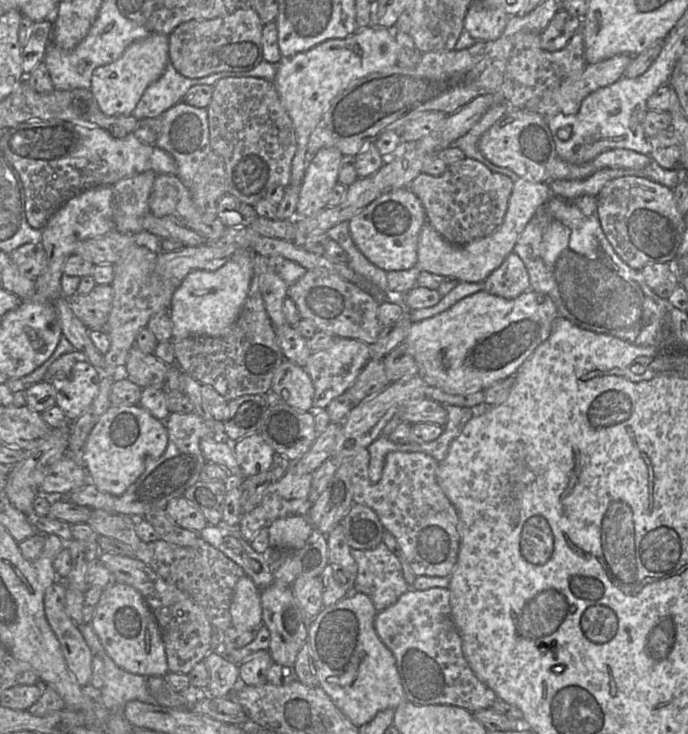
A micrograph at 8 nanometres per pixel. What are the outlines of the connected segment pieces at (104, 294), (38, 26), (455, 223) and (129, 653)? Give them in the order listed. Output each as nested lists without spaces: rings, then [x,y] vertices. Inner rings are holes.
[[[96,285],[88,294],[67,299],[73,314],[90,330],[105,330],[112,309],[113,289],[110,285]]]
[[[22,19],[19,30],[19,44],[24,60],[24,69],[29,74],[42,63],[48,45],[51,43],[53,29],[51,19],[35,21]]]
[[[464,158],[447,166],[440,176],[421,173],[409,185],[419,198],[430,224],[447,242],[466,245],[493,233],[502,223],[514,182],[484,164]]]
[[[116,581],[106,586],[96,604],[90,625],[108,656],[121,669],[144,677],[169,673],[161,631],[142,595],[135,588]]]

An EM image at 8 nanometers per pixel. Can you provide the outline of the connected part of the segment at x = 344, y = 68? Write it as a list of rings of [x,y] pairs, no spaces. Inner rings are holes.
[[[367,26],[359,28],[349,37],[324,41],[307,51],[281,60],[274,85],[292,120],[298,148],[292,162],[291,181],[284,189],[284,197],[275,205],[277,219],[295,220],[309,137],[319,125],[333,98],[354,80],[398,64],[399,51],[394,29]]]

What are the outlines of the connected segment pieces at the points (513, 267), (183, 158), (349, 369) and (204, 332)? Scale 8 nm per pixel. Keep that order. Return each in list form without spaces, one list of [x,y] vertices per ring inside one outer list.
[[[511,253],[484,281],[484,291],[505,298],[515,299],[530,289],[529,274],[521,258]]]
[[[179,102],[165,111],[161,119],[162,125],[157,133],[155,145],[174,158],[177,166],[176,175],[189,188],[201,162],[212,152],[207,109]]]
[[[338,338],[331,346],[311,353],[304,369],[314,386],[313,410],[326,409],[333,399],[344,394],[370,359],[370,346],[349,338]]]
[[[233,255],[219,269],[192,271],[179,283],[169,309],[173,340],[193,335],[220,337],[231,331],[245,303],[254,275],[253,257],[254,255]]]

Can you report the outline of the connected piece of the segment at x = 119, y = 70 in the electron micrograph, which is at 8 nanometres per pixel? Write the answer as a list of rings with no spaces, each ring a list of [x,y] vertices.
[[[151,33],[128,46],[118,60],[96,68],[89,89],[106,115],[132,115],[144,91],[164,73],[169,64],[168,35]]]

